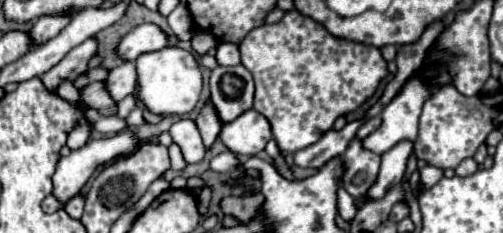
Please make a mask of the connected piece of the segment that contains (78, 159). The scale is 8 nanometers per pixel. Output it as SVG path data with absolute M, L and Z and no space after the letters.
M123 129L119 133L115 133L113 137L103 137L103 139L91 139L85 147L77 149L77 151L71 151L67 157L61 157L59 159L59 165L57 165L57 171L53 175L53 195L67 203L71 197L75 197L83 185L89 181L89 177L95 173L97 167L101 165L107 165L111 161L115 161L117 157L123 157L123 155L129 155L133 151L137 151L137 147L141 145L141 139L137 137L137 133L133 133L131 129Z

